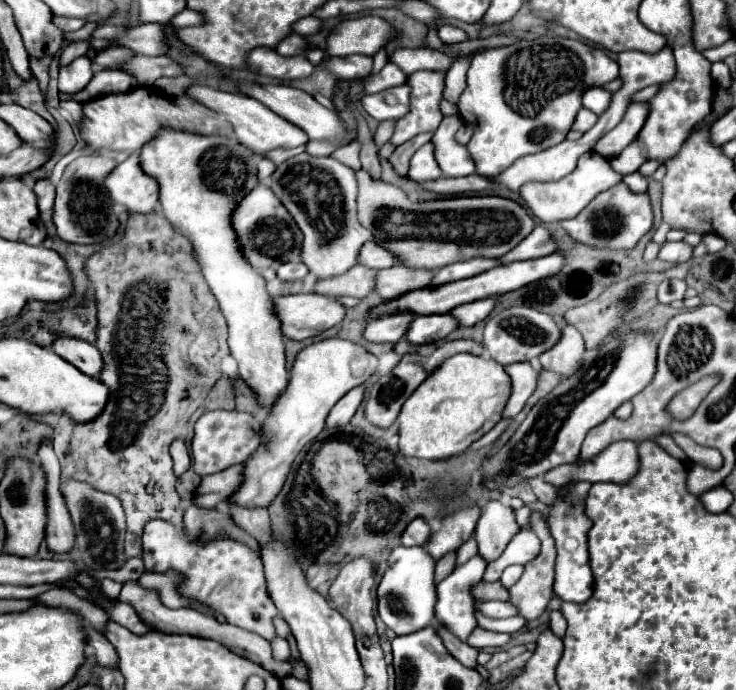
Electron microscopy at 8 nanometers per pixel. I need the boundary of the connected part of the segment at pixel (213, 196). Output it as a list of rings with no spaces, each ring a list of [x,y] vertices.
[[[162,125],[154,133],[154,137],[142,145],[138,155],[140,155],[142,171],[146,175],[150,175],[152,179],[156,179],[156,183],[158,183],[158,193],[160,193],[158,201],[160,201],[160,207],[162,207],[166,219],[172,223],[172,227],[176,227],[176,231],[180,231],[184,237],[190,239],[192,249],[200,261],[204,279],[220,303],[220,309],[222,309],[222,313],[228,321],[228,329],[230,329],[230,339],[228,339],[230,353],[238,363],[240,377],[246,381],[246,385],[256,395],[256,401],[262,407],[262,411],[268,411],[274,405],[276,397],[280,397],[280,393],[284,393],[284,389],[288,385],[288,377],[290,377],[290,373],[286,369],[286,357],[284,357],[284,339],[280,335],[280,321],[272,313],[272,299],[266,291],[266,283],[248,265],[248,261],[240,253],[236,233],[230,225],[230,217],[232,217],[236,203],[246,193],[250,193],[254,189],[254,185],[258,183],[256,165],[258,165],[260,157],[256,153],[252,153],[250,149],[244,149],[244,145],[240,145],[232,137],[200,135],[200,133],[182,131],[182,129],[172,129],[168,125]]]

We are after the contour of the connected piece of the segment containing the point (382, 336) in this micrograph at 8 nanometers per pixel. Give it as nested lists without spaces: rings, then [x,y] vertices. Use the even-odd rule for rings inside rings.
[[[390,313],[372,319],[364,331],[364,337],[372,343],[396,343],[404,339],[408,325],[416,313]]]

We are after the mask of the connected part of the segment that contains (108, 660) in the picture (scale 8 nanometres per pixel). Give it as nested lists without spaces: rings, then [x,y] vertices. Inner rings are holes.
[[[88,629],[86,633],[88,633],[88,643],[94,647],[98,665],[110,667],[110,669],[118,669],[118,655],[116,655],[116,649],[106,641],[106,637],[100,635],[100,633],[94,631],[94,629]]]

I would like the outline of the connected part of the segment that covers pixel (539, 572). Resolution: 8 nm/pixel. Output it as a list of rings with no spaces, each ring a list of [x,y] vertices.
[[[532,513],[530,519],[534,533],[542,541],[542,549],[534,561],[526,563],[518,583],[510,587],[512,603],[520,609],[520,615],[526,621],[538,619],[548,607],[548,601],[552,599],[554,561],[556,561],[556,547],[550,529],[546,527],[546,523],[540,519],[538,513]]]

